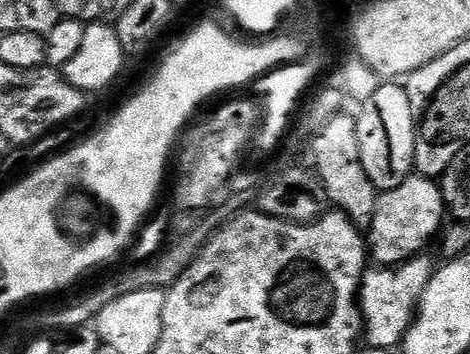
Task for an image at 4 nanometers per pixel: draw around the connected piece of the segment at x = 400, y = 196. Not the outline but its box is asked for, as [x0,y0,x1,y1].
[369,177,445,267]

